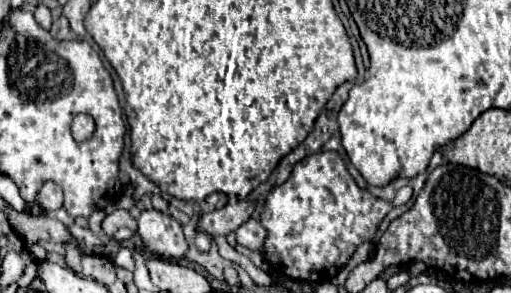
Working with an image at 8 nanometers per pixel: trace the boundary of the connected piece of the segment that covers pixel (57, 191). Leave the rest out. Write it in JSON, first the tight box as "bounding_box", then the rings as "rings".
{"bounding_box":[37,182,63,212],"rings":[[[45,182],[37,194],[37,206],[45,212],[55,212],[63,206],[63,190],[55,182]]]}

